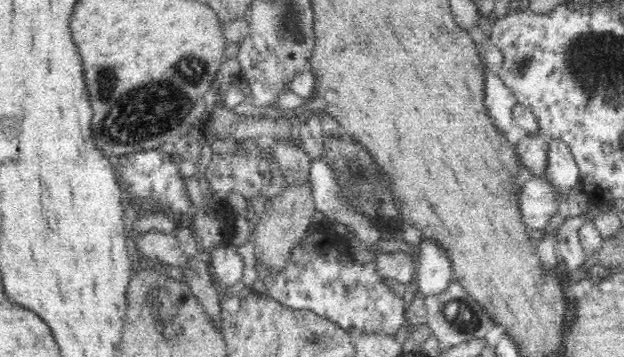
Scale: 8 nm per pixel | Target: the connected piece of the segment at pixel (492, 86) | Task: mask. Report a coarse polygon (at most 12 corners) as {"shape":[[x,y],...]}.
{"shape":[[495,45],[485,62],[485,108],[495,128],[509,132],[518,100],[499,77],[504,57]]}

